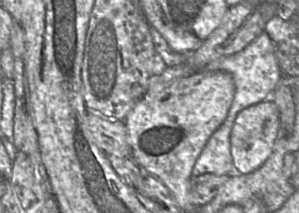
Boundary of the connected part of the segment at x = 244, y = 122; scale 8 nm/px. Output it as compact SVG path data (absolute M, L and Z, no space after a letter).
M271 100L246 107L237 114L230 136L231 155L236 172L248 174L264 164L279 137L279 122L278 109Z

